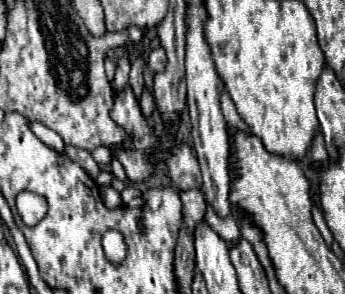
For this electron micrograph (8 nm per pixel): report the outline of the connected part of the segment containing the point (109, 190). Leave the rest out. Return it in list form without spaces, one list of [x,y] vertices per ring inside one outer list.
[[[103,185],[103,187],[101,187],[101,197],[103,197],[103,203],[105,203],[109,209],[115,209],[115,207],[121,207],[121,205],[123,205],[121,193],[115,191],[111,185]]]

